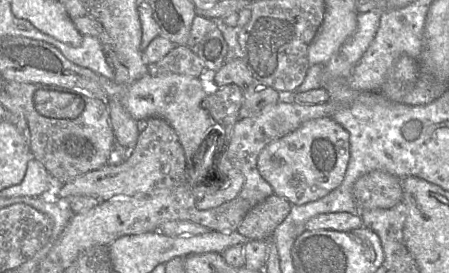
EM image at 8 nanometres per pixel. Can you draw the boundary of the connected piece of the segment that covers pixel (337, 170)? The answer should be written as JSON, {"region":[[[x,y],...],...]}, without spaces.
{"region":[[[322,117],[306,121],[293,132],[266,145],[258,155],[257,169],[262,178],[271,186],[273,194],[286,199],[291,205],[303,205],[312,201],[319,200],[320,198],[330,193],[333,189],[338,187],[343,180],[348,160],[349,160],[348,132],[342,126],[340,126],[332,117]]]}

